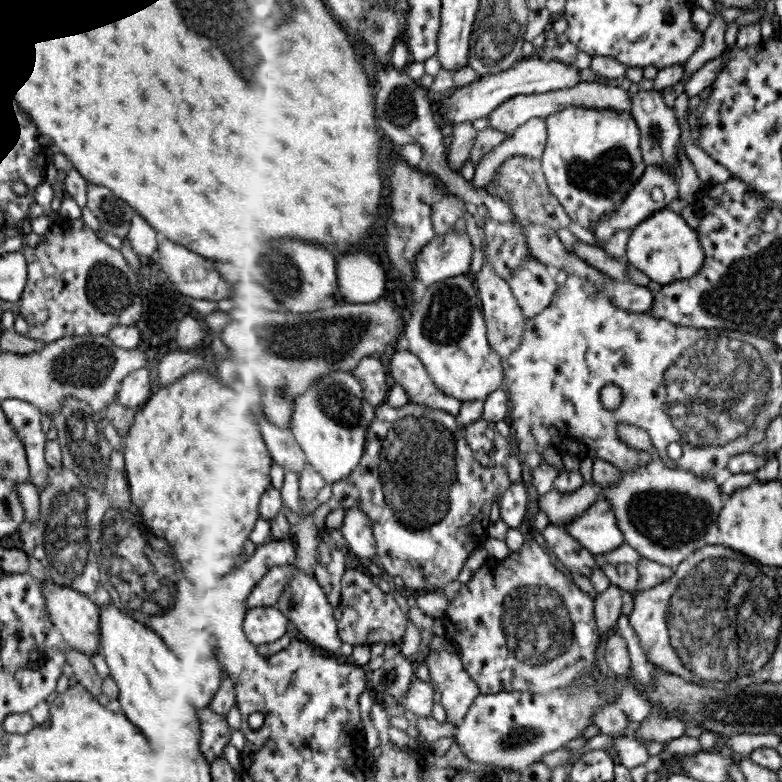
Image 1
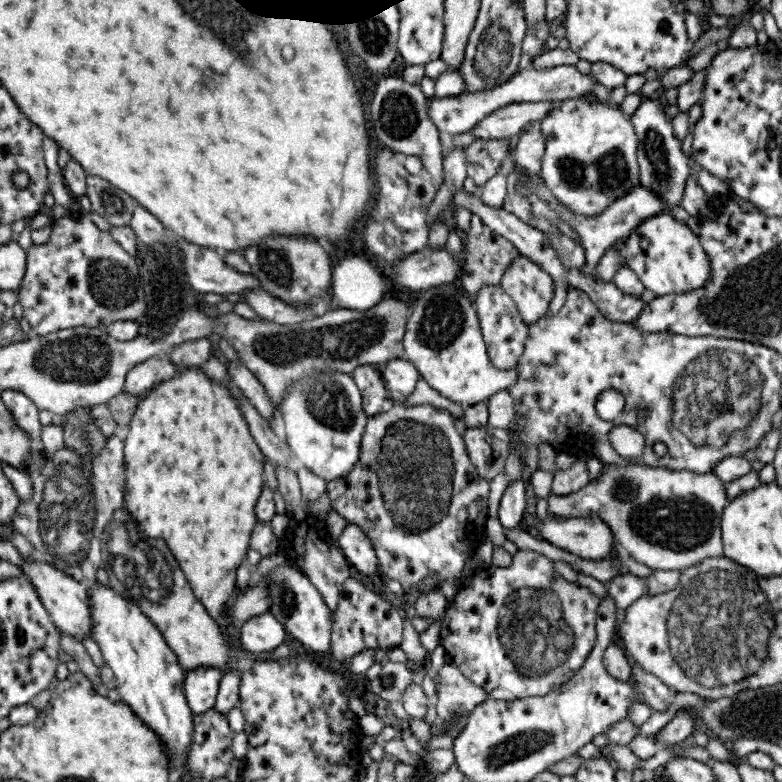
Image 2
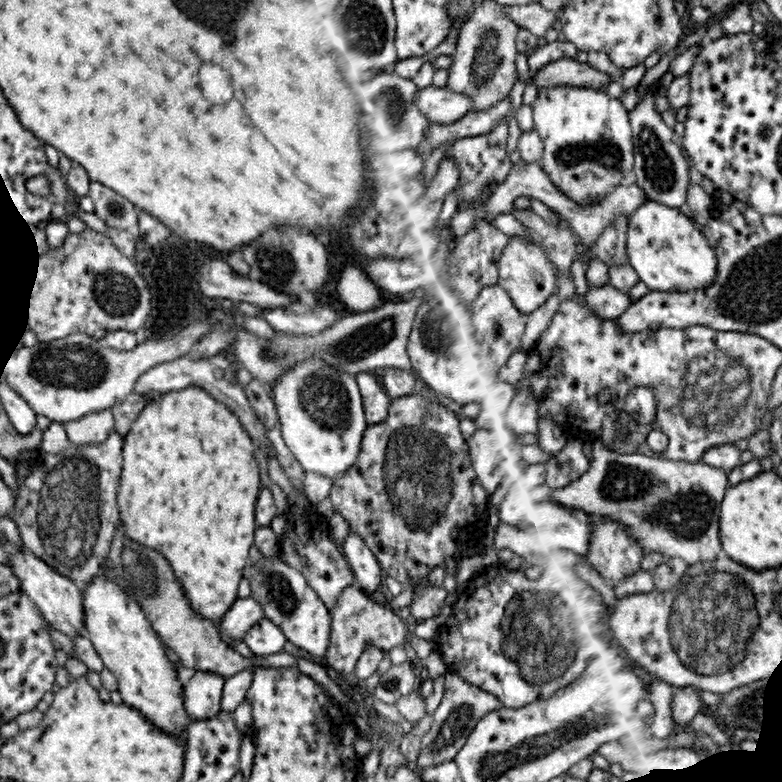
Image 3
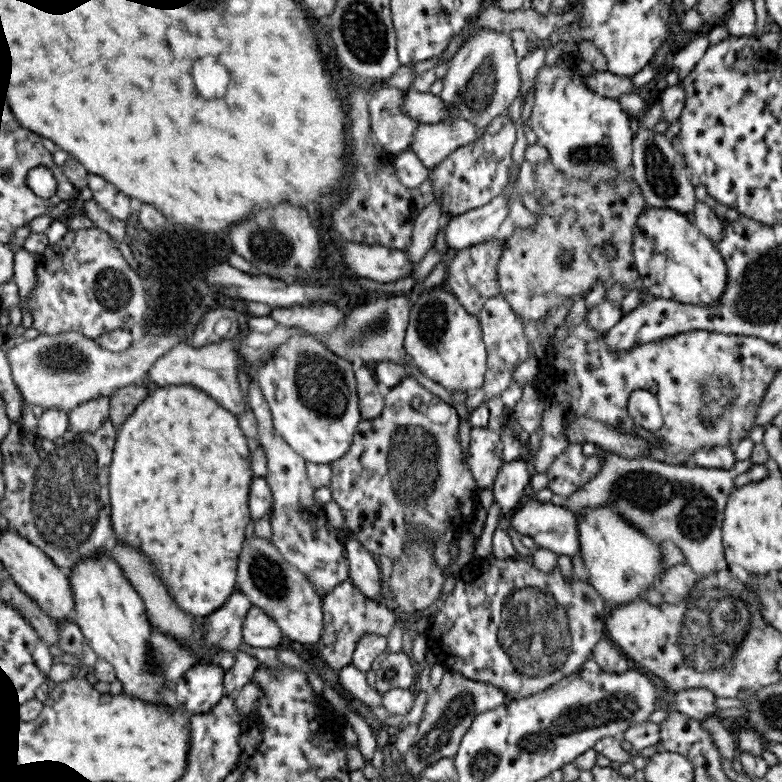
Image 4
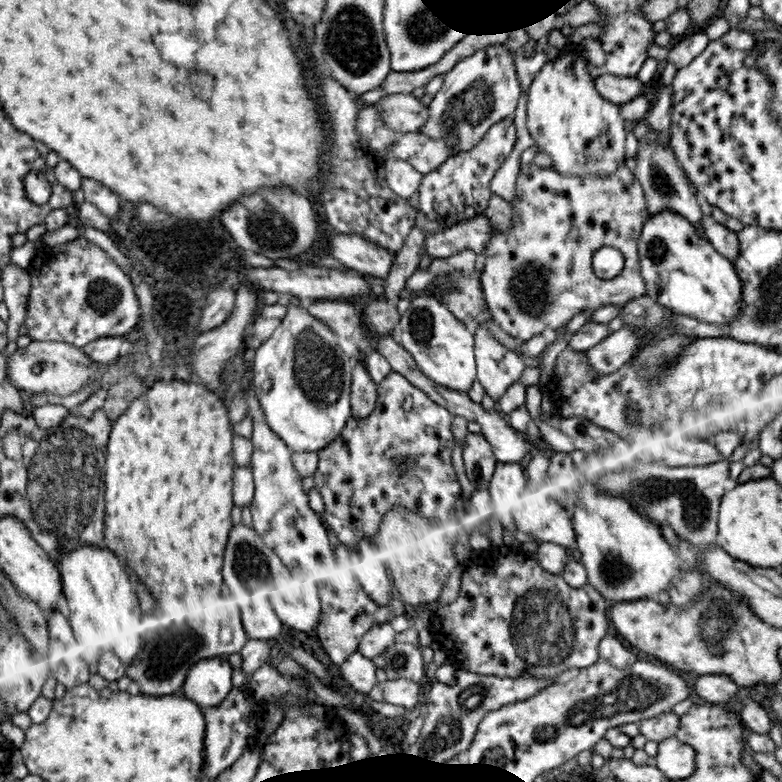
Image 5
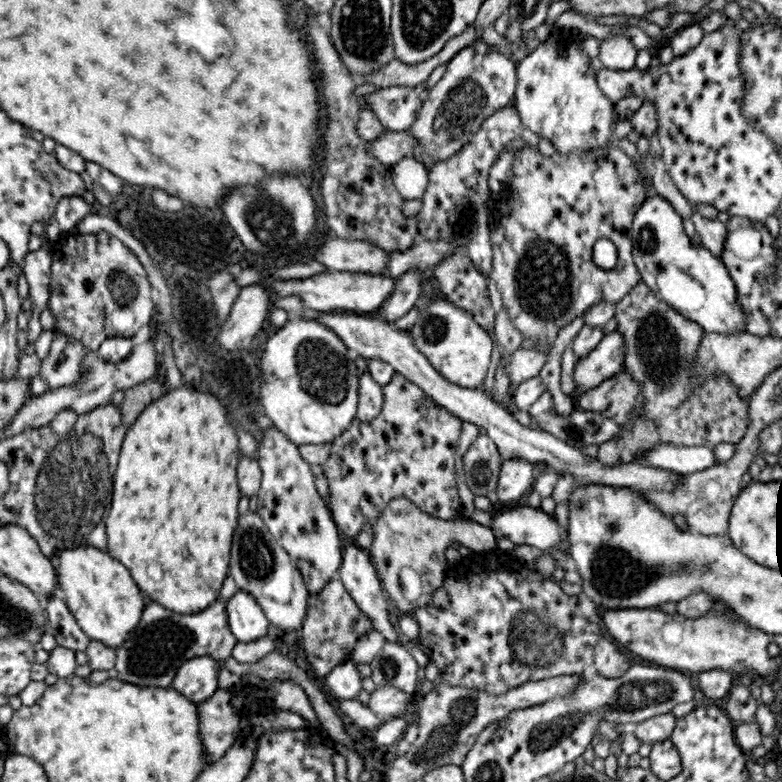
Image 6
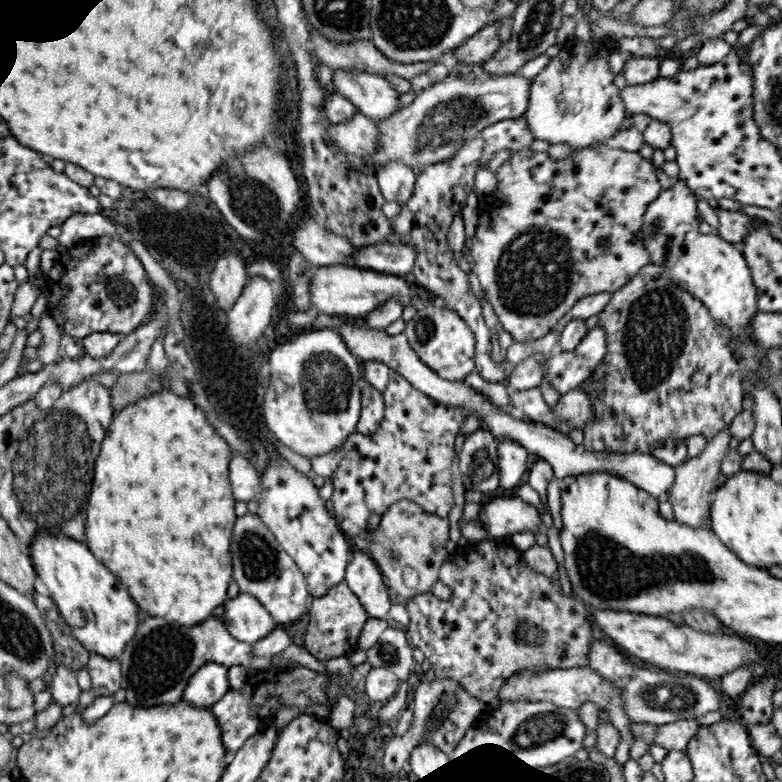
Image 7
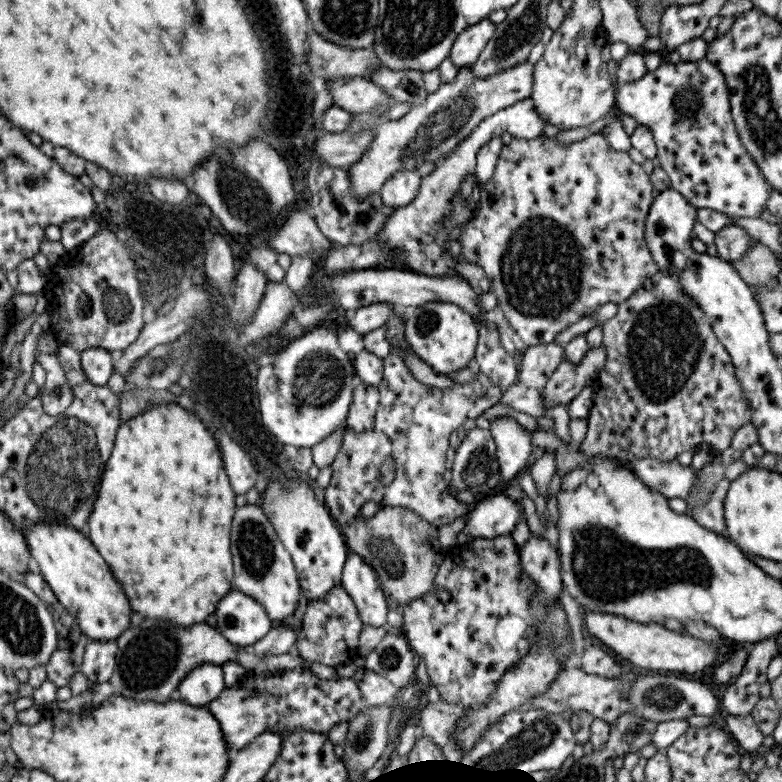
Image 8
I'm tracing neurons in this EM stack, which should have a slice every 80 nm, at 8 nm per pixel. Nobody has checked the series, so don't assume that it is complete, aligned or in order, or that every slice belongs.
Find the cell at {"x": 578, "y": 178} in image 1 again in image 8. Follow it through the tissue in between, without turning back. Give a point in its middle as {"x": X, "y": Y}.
{"x": 571, "y": 89}

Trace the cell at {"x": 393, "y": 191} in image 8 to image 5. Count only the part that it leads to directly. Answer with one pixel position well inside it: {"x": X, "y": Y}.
{"x": 403, "y": 181}

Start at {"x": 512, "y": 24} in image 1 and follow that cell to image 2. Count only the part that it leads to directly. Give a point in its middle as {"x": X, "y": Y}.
{"x": 492, "y": 54}

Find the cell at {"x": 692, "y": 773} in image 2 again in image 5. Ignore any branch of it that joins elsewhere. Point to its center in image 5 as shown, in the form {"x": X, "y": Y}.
{"x": 676, "y": 761}

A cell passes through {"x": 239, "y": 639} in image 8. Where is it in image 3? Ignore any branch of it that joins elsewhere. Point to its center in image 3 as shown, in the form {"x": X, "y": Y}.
{"x": 265, "y": 638}

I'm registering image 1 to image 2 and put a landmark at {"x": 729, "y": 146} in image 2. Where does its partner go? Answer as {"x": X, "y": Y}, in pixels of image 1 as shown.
{"x": 730, "y": 138}

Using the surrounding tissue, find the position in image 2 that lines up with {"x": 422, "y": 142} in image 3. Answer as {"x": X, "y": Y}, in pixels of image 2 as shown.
{"x": 425, "y": 148}

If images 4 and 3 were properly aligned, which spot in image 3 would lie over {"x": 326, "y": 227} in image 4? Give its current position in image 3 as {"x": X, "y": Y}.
{"x": 329, "y": 233}

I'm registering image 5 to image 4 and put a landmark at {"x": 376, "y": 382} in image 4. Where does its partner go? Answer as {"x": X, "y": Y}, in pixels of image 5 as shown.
{"x": 370, "y": 378}

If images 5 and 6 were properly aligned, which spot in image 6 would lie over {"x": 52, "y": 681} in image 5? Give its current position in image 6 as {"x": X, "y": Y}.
{"x": 44, "y": 669}

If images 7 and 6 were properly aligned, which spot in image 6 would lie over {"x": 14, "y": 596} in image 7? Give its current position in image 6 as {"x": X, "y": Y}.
{"x": 22, "y": 588}

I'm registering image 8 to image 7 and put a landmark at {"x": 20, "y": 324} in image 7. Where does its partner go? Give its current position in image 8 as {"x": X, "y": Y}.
{"x": 18, "y": 338}

